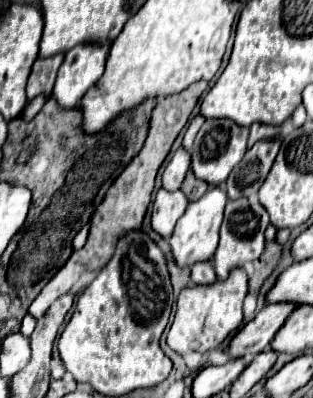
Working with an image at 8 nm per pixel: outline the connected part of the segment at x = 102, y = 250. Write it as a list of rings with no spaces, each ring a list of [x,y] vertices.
[[[198,81],[198,83],[190,85],[188,89],[184,89],[182,93],[176,93],[176,95],[170,95],[170,97],[158,101],[158,105],[156,105],[156,109],[152,113],[152,119],[150,119],[150,131],[148,131],[148,139],[144,143],[144,149],[130,161],[128,169],[124,169],[124,173],[114,181],[112,189],[108,189],[106,199],[100,203],[100,209],[96,209],[96,213],[92,217],[92,227],[90,227],[90,235],[88,235],[86,245],[80,251],[74,251],[72,253],[72,257],[66,261],[66,265],[50,279],[50,283],[32,301],[30,315],[34,319],[40,319],[46,313],[46,309],[60,295],[68,293],[76,285],[76,281],[82,277],[82,273],[102,269],[112,259],[114,249],[116,249],[116,243],[118,243],[118,239],[124,233],[134,231],[134,229],[140,229],[142,219],[146,215],[146,209],[150,205],[150,195],[152,195],[152,189],[154,189],[156,173],[158,173],[160,165],[164,163],[166,155],[170,153],[172,143],[176,141],[176,137],[180,135],[180,131],[188,123],[192,109],[196,107],[198,99],[204,95],[206,89],[208,89],[208,83],[206,81]]]

